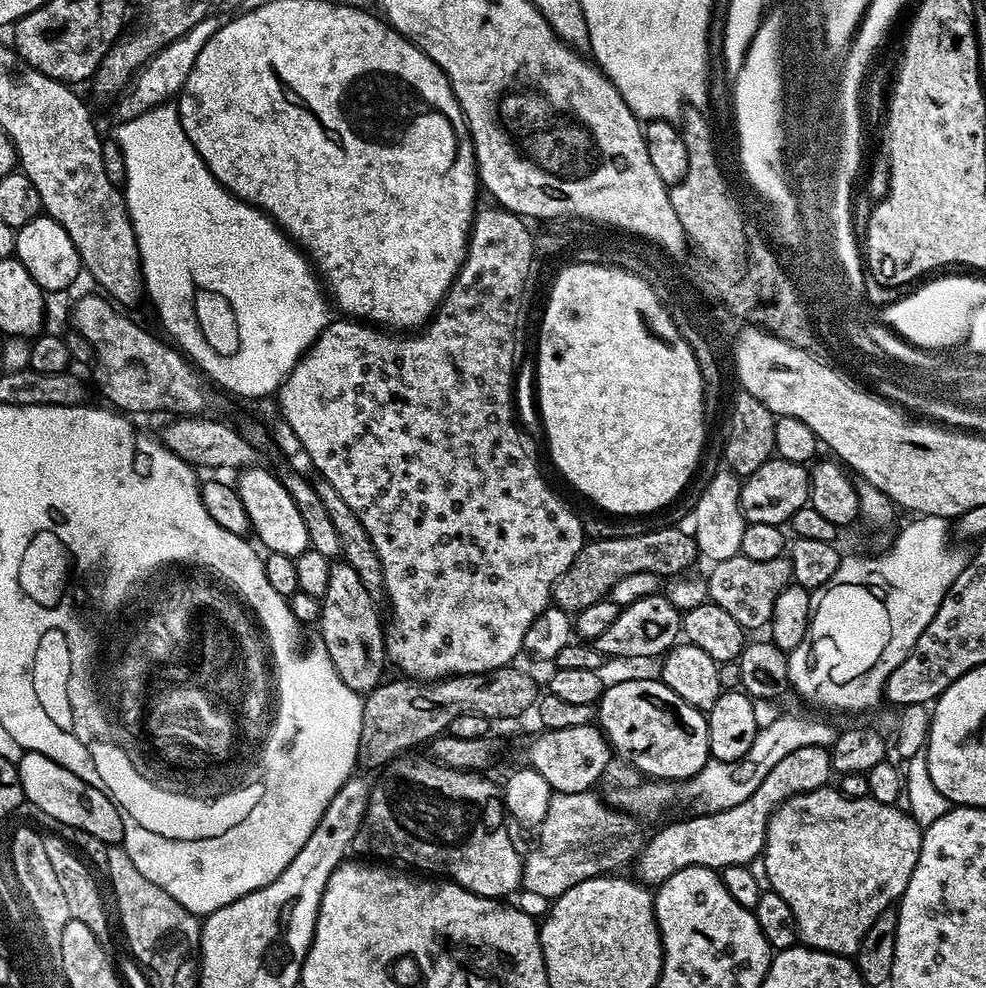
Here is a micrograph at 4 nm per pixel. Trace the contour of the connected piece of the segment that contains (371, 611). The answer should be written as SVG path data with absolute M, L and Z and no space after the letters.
M343 562L332 564L330 583L326 586L326 594L320 605L320 640L324 643L323 655L334 662L334 670L338 670L338 678L350 686L350 690L367 694L375 690L385 679L386 653L384 650L385 625L380 625L380 611L366 594L366 586L362 586L362 578L354 571L354 566Z

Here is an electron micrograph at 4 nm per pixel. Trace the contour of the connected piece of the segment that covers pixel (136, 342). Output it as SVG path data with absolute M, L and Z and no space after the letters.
M92 292L73 302L71 327L92 343L92 380L100 387L101 394L108 396L107 403L113 409L124 414L172 412L168 414L202 416L205 420L224 416L228 408L226 398L193 361L167 339L159 340L154 333L135 324L124 313L127 311L121 310L107 296Z

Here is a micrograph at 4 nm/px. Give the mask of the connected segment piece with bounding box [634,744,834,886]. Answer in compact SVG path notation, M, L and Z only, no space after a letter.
M823 744L814 746L798 746L798 750L791 751L782 762L770 774L763 779L758 790L741 805L730 806L729 809L720 809L717 812L701 811L701 816L692 816L689 820L676 820L673 824L665 826L661 832L656 832L647 839L643 852L635 861L634 868L637 868L639 879L648 886L659 886L666 878L678 874L678 870L686 870L690 866L702 866L703 868L714 868L723 870L730 866L739 864L751 865L752 860L761 859L764 846L766 844L766 834L768 833L768 823L770 818L779 808L790 799L797 796L799 792L809 792L825 787L829 783L828 779L833 779L832 753Z

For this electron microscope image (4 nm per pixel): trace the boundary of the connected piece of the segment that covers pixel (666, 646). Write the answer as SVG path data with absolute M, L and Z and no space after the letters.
M663 594L640 598L633 604L625 604L621 607L618 618L603 633L602 638L594 642L594 646L601 654L601 657L621 656L624 660L648 660L651 656L663 657L671 648L675 648L682 636L682 613L665 598Z

